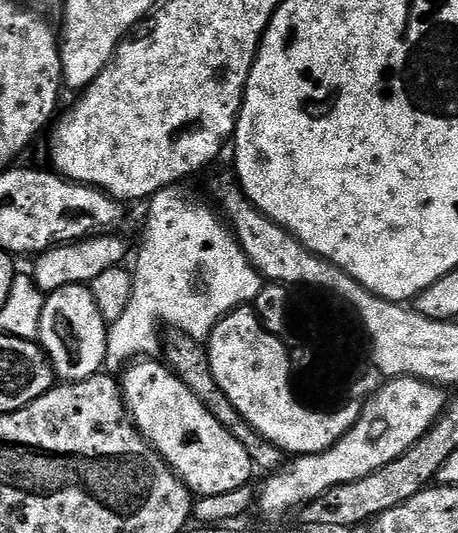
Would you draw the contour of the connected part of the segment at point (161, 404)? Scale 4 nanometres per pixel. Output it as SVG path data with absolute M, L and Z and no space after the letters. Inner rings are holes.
M144 357L133 362L123 372L124 380L118 383L124 409L132 426L140 432L143 439L164 459L172 471L188 487L193 496L213 495L214 493L230 493L230 489L249 486L253 482L254 468L250 461L250 453L238 445L238 441L215 419L206 409L202 401L184 382L172 372L171 367L152 357Z

